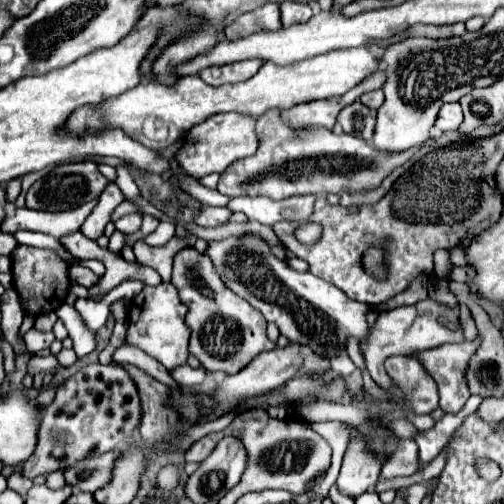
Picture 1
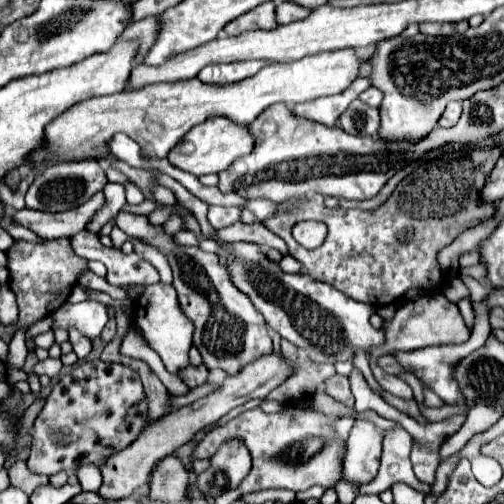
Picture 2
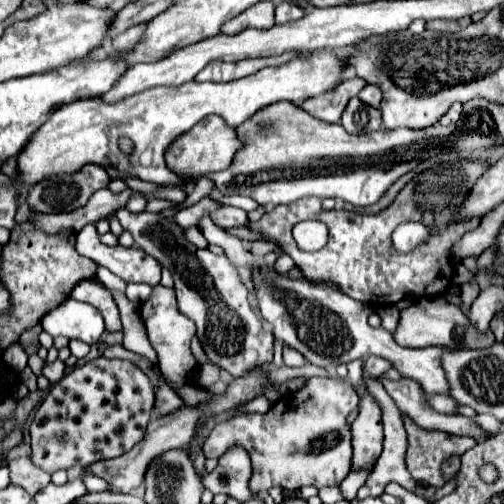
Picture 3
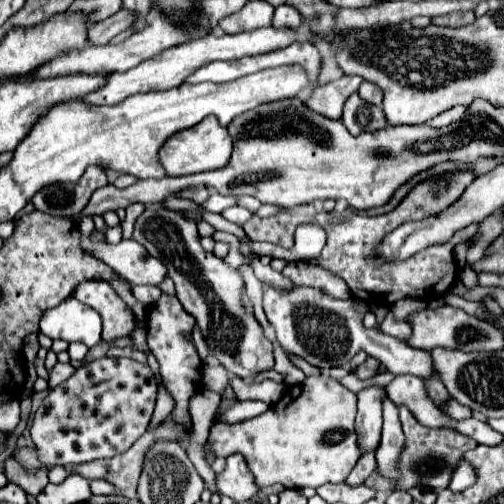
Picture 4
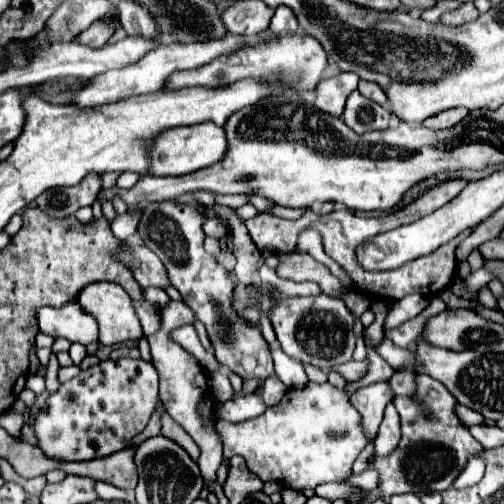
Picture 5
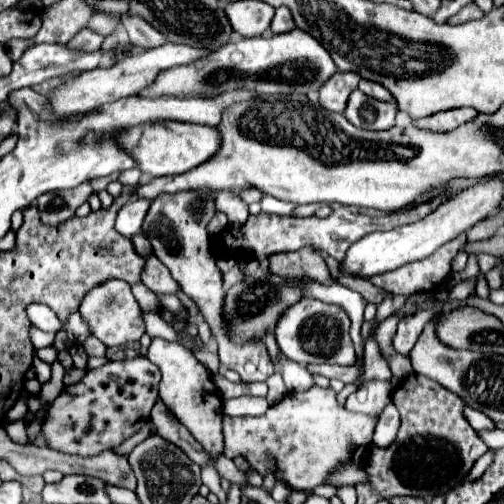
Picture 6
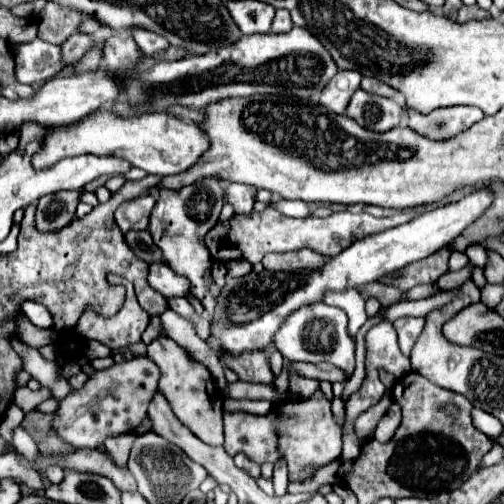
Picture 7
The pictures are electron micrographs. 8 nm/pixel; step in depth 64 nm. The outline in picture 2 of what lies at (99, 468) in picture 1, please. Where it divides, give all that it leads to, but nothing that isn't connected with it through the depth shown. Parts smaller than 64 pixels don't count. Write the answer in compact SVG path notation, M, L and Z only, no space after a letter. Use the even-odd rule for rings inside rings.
M86 464L78 470L78 480L82 484L82 490L84 492L98 492L100 486L102 486L102 476L98 474L98 466L94 464Z

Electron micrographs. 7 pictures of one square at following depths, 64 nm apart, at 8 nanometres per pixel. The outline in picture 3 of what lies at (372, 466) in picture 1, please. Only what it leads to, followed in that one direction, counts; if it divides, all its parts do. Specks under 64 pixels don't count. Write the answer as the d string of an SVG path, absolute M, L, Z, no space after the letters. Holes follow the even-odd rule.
M372 394L360 400L360 412L352 422L352 448L354 468L372 468L382 448L382 424L380 406Z

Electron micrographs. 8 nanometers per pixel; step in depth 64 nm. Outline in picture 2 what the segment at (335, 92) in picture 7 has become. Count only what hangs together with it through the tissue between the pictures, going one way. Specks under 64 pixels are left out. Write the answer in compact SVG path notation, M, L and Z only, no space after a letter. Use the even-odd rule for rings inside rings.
M356 78L344 92L334 94L334 96L324 96L324 98L316 98L312 102L304 102L304 104L296 104L294 110L296 114L326 124L326 126L334 126L336 120L340 118L340 114L348 108L348 104L358 98L360 92L364 92L364 88L370 88L370 80L368 78Z

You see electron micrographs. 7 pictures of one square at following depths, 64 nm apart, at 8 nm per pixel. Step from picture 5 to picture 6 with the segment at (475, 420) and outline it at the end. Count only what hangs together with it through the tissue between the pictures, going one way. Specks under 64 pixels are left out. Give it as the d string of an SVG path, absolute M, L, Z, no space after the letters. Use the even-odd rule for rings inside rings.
M466 408L464 412L468 416L468 422L472 424L474 430L494 430L496 428L496 422L490 420L484 412L480 410L474 410L474 408Z

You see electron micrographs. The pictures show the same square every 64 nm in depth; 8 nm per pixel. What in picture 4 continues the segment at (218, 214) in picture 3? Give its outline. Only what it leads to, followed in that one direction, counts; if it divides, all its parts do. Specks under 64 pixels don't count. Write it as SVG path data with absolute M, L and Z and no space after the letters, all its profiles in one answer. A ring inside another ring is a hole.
M234 206L234 208L226 208L226 210L222 212L222 216L224 216L224 218L228 218L230 222L234 222L234 224L242 226L246 220L250 220L250 218L252 218L252 212L250 212L248 208Z

